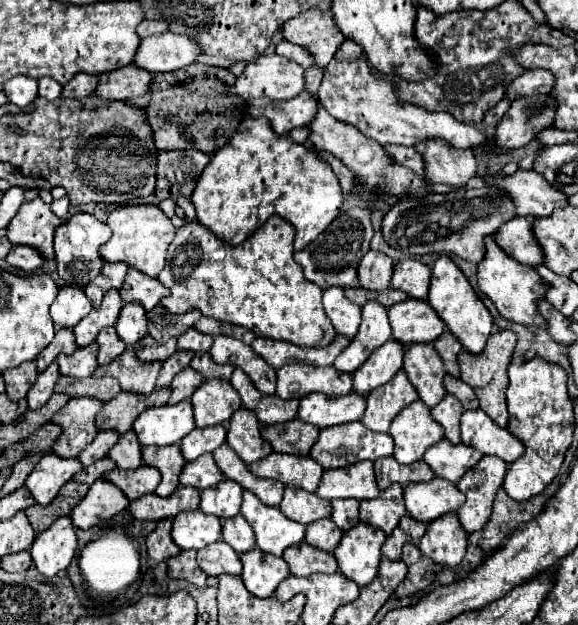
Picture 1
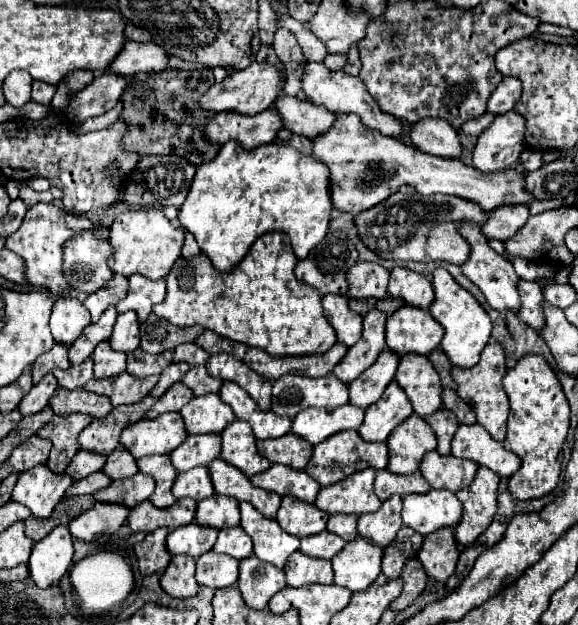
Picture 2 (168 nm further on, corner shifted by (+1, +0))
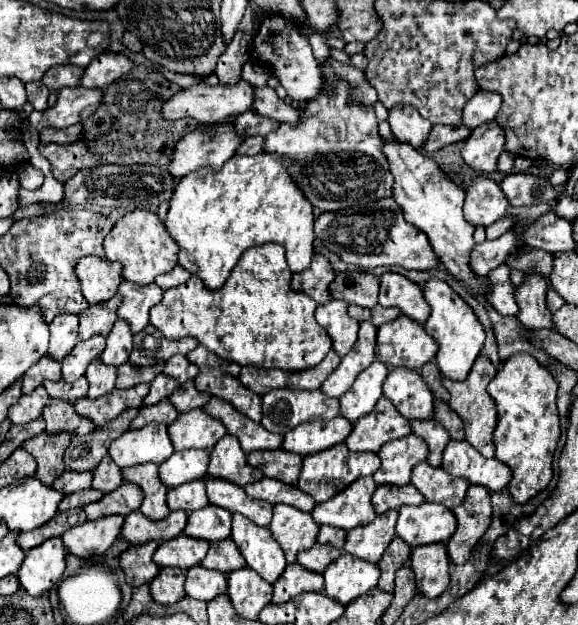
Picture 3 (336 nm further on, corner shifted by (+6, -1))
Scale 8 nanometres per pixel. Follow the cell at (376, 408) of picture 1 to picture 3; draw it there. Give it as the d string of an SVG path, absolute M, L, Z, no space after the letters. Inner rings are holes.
M382 397L372 413L354 423L354 429L348 435L346 445L350 451L378 453L378 449L384 443L408 437L410 433L410 423L404 417L400 417L396 409L392 409L392 403L386 397Z

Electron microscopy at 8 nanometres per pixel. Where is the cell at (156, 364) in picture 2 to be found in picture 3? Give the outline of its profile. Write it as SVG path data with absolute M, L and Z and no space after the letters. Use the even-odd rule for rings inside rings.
M120 365L118 367L118 379L116 379L116 387L118 389L130 389L138 383L150 383L156 377L156 369L136 369L134 365Z

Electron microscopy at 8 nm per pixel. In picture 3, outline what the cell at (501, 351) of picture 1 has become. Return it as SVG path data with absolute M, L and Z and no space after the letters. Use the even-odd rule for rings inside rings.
M480 355L480 357L476 359L476 363L472 365L472 371L470 371L470 375L466 377L466 381L456 383L456 381L448 381L446 377L442 379L442 385L444 385L444 387L448 389L448 393L450 393L450 403L448 403L450 409L452 409L454 413L458 413L460 419L462 419L462 423L464 423L466 441L468 441L480 455L484 455L484 457L494 457L492 433L494 433L494 429L496 429L498 417L496 417L494 401L492 401L492 397L490 397L488 391L486 391L488 383L494 379L494 375L496 375L496 367L494 367L486 357Z

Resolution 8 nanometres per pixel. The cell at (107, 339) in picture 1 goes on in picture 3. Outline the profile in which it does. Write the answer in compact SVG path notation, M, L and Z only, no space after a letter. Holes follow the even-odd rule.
M96 359L96 361L92 361L92 365L88 365L88 369L86 369L86 379L88 379L88 383L90 383L90 387L88 387L88 397L90 397L90 399L108 395L108 393L114 389L116 367L104 365L100 359Z

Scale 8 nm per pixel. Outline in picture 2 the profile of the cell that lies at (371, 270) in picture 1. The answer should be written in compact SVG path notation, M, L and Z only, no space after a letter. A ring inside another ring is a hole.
M357 262L349 268L349 296L353 298L385 298L389 270L375 262Z

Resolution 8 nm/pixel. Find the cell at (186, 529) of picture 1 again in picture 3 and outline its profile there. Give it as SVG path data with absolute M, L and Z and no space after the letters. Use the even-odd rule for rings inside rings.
M176 537L176 541L164 541L164 545L158 545L154 553L154 561L158 567L178 567L182 571L200 565L204 555L208 553L206 541L192 541L190 537Z

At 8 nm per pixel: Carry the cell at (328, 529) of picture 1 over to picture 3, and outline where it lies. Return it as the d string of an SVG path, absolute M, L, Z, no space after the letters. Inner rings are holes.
M314 543L312 549L300 553L298 557L298 563L308 569L308 571L314 571L314 573L322 573L332 561L336 561L338 557L342 555L340 549L332 549L328 545L320 545L320 543Z

